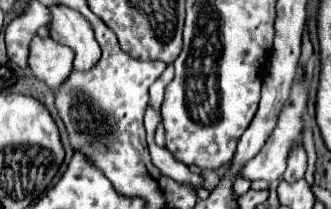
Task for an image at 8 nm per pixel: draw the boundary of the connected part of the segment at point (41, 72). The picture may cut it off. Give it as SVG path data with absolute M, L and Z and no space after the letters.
M35 37L29 51L29 67L33 75L47 87L61 87L73 71L73 49L53 41Z

